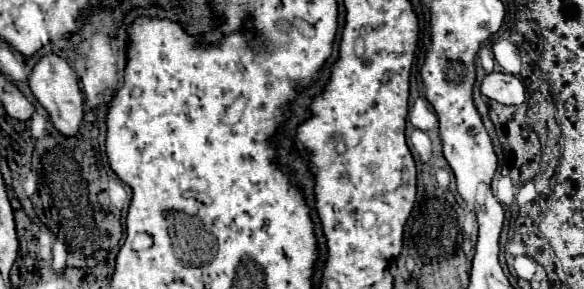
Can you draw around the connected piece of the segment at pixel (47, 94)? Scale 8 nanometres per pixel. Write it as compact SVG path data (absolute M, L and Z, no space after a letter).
M56 54L44 56L30 74L30 88L36 100L46 108L54 128L62 136L76 136L80 132L80 124L84 120L84 94L80 90L76 72L68 66L66 60L62 60Z

